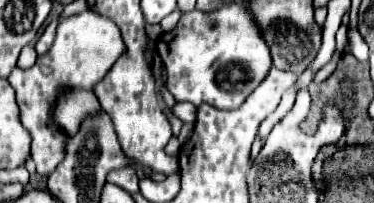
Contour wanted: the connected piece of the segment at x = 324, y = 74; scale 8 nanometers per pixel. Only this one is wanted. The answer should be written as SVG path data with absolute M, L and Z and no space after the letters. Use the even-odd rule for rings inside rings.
M334 53L332 59L315 74L314 82L321 83L325 81L335 71L341 57L342 53Z

